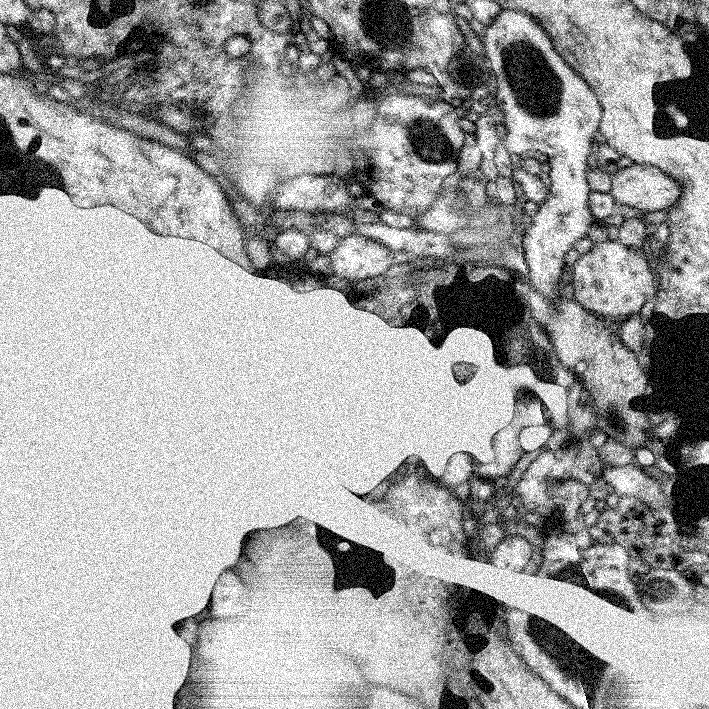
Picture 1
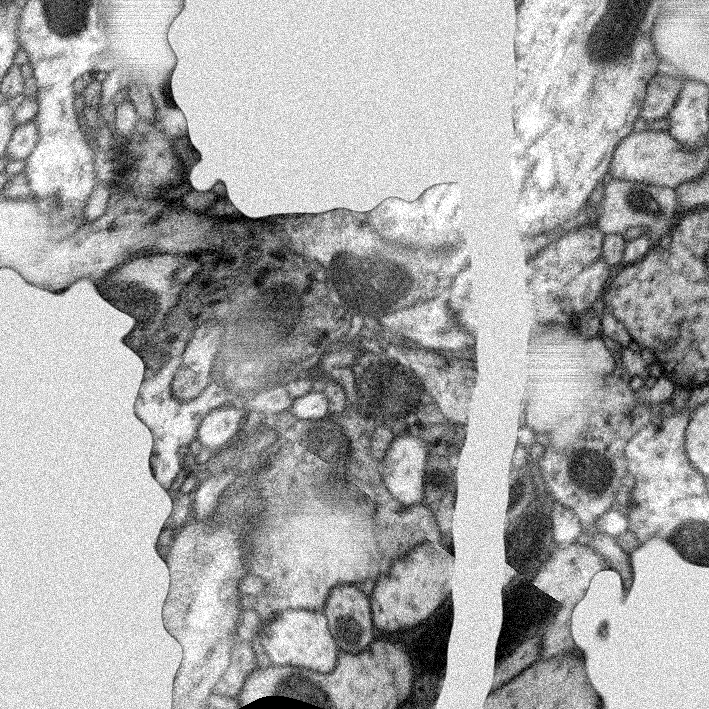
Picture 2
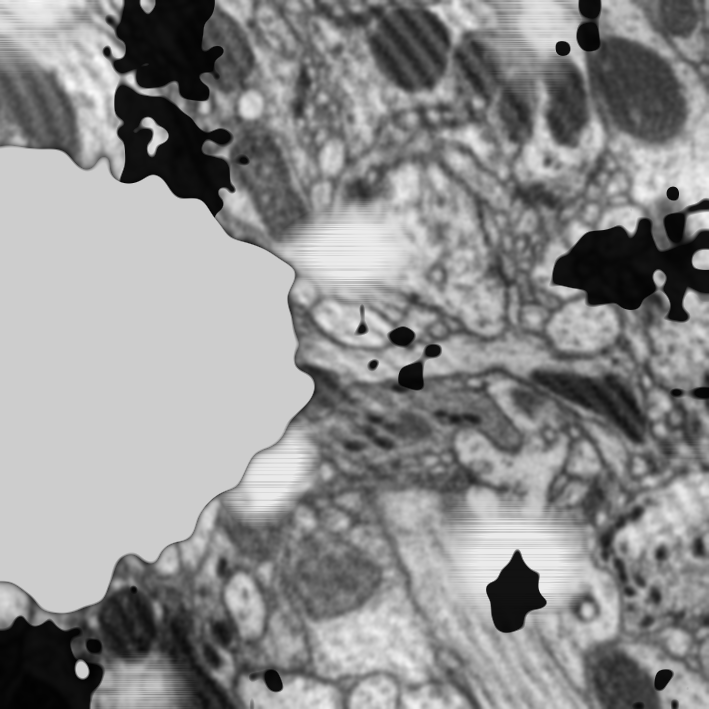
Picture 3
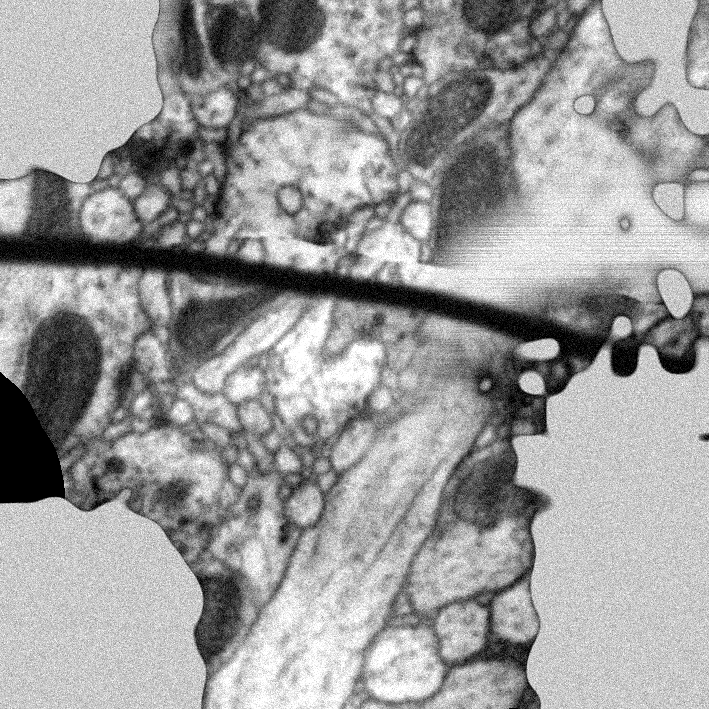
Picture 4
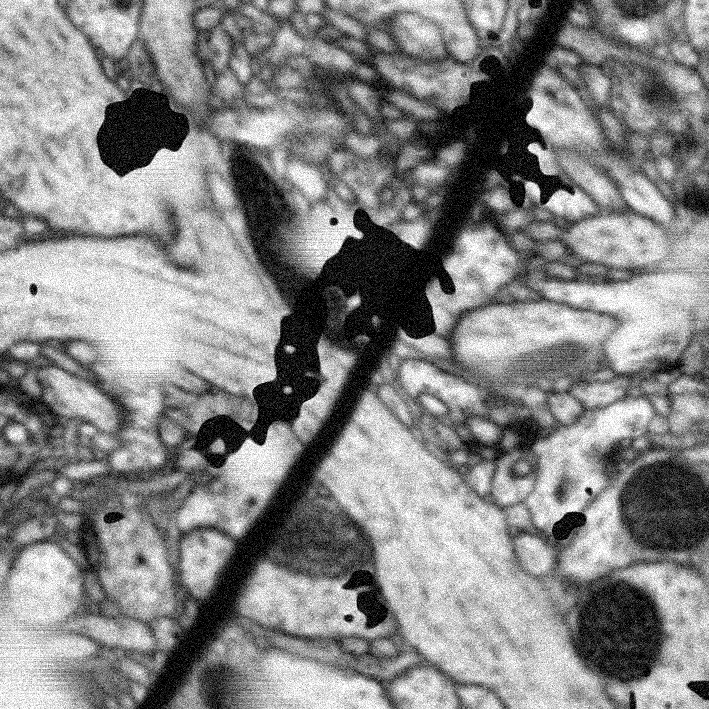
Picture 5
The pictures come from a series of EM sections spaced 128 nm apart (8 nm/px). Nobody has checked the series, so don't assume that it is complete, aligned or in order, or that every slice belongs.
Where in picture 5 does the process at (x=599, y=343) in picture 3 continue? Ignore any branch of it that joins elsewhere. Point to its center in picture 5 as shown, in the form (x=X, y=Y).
(x=530, y=343)

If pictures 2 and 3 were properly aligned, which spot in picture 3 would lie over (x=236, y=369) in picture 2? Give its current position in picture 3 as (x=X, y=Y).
(x=442, y=466)

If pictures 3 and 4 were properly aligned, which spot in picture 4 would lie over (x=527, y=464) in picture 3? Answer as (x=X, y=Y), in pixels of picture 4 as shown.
(x=305, y=392)

